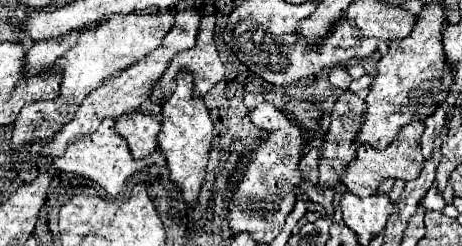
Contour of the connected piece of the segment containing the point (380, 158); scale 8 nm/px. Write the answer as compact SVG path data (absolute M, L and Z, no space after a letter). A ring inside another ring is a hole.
M413 121L405 127L401 127L401 131L397 133L395 141L383 149L383 151L377 151L369 145L359 145L357 147L357 157L347 165L345 173L341 175L343 179L343 185L349 189L349 193L357 195L357 197L367 197L367 195L373 195L375 189L379 187L379 183L387 177L393 177L393 179L403 179L403 181L413 181L419 177L421 173L421 167L425 163L423 155L421 155L421 135L425 131L425 123L423 121Z

